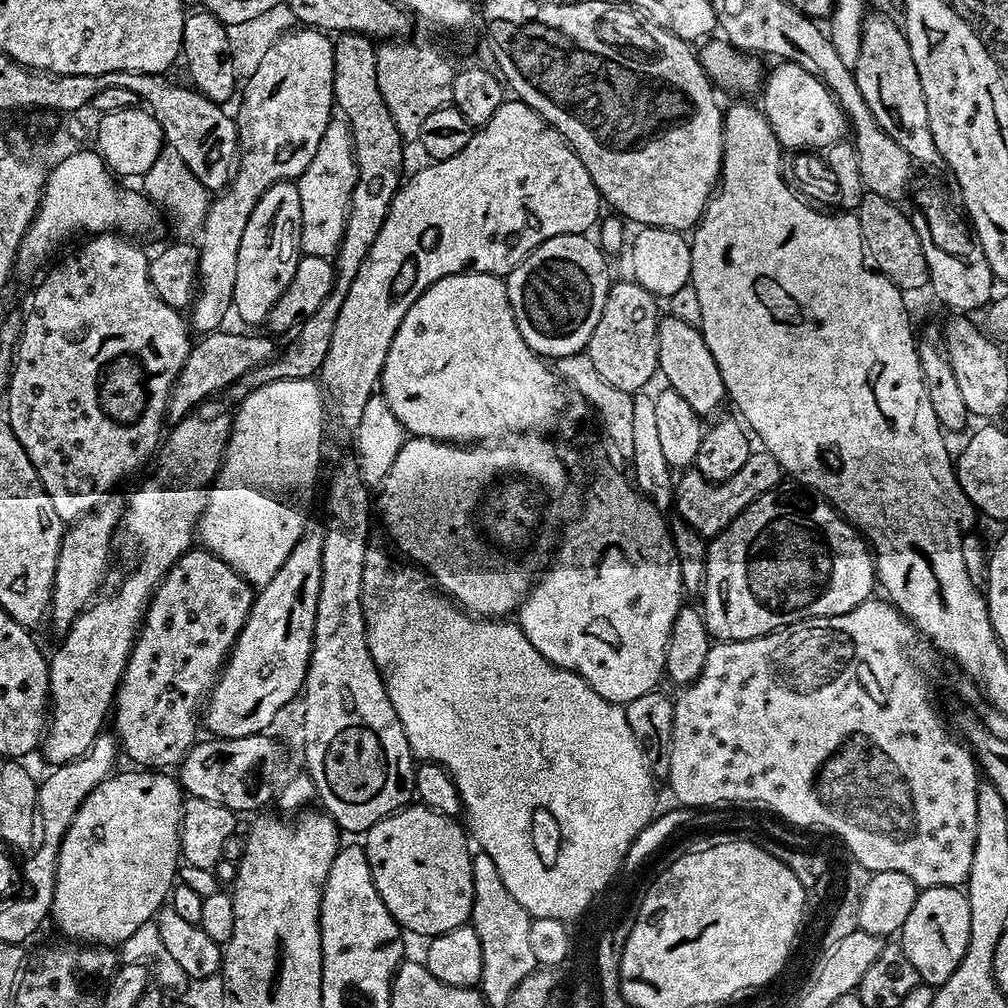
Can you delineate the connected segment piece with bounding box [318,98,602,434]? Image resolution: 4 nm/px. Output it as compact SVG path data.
M515 98L505 99L504 104L498 106L498 110L494 110L494 118L490 118L490 122L485 124L483 128L475 129L470 142L466 142L466 146L454 158L428 162L425 165L425 168L418 169L409 180L407 177L401 183L400 189L396 192L396 197L390 202L390 210L382 222L382 230L378 230L378 238L374 238L374 246L370 246L370 250L362 262L362 270L358 270L358 278L354 278L354 282L350 282L350 290L346 294L346 302L342 302L342 310L338 310L338 322L334 322L334 334L330 338L330 350L326 354L318 373L319 383L330 401L331 411L332 408L336 411L337 422L350 434L357 431L366 402L369 402L372 395L377 391L380 375L386 362L386 354L390 350L390 342L394 342L394 334L398 330L398 326L402 326L402 318L406 318L406 310L410 310L410 306L414 306L418 297L430 286L434 286L434 282L438 282L444 276L459 276L460 273L469 270L489 272L491 276L501 278L507 277L508 273L514 271L532 251L538 246L542 246L542 242L562 234L591 233L597 227L602 216L602 211L600 212L600 204L602 208L601 194L594 186L586 166L582 166L578 154L574 154L572 147L533 108Z

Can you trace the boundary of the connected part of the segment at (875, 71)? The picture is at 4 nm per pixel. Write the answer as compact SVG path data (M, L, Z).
M869 11L860 29L860 49L854 57L854 71L858 90L870 106L870 114L878 118L878 126L906 150L917 165L944 172L946 165L938 146L934 146L934 134L930 134L930 118L926 114L926 94L922 94L922 78L918 78L918 66L914 66L914 54L910 54L904 29L888 16Z

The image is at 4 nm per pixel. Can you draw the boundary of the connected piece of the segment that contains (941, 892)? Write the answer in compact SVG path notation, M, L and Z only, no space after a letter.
M959 887L925 888L917 895L914 910L898 933L906 958L914 962L921 981L933 986L945 984L958 970L970 942L970 906L967 895Z

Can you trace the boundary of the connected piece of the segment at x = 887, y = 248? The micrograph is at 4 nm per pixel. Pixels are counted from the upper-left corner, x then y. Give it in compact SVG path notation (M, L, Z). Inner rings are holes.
M865 191L863 195L860 205L855 205L854 211L862 230L867 259L877 272L894 282L894 286L901 292L911 294L919 288L927 289L930 281L926 254L922 250L922 242L918 238L918 230L912 224L911 215L907 211L904 213L897 201L882 198L882 194Z

